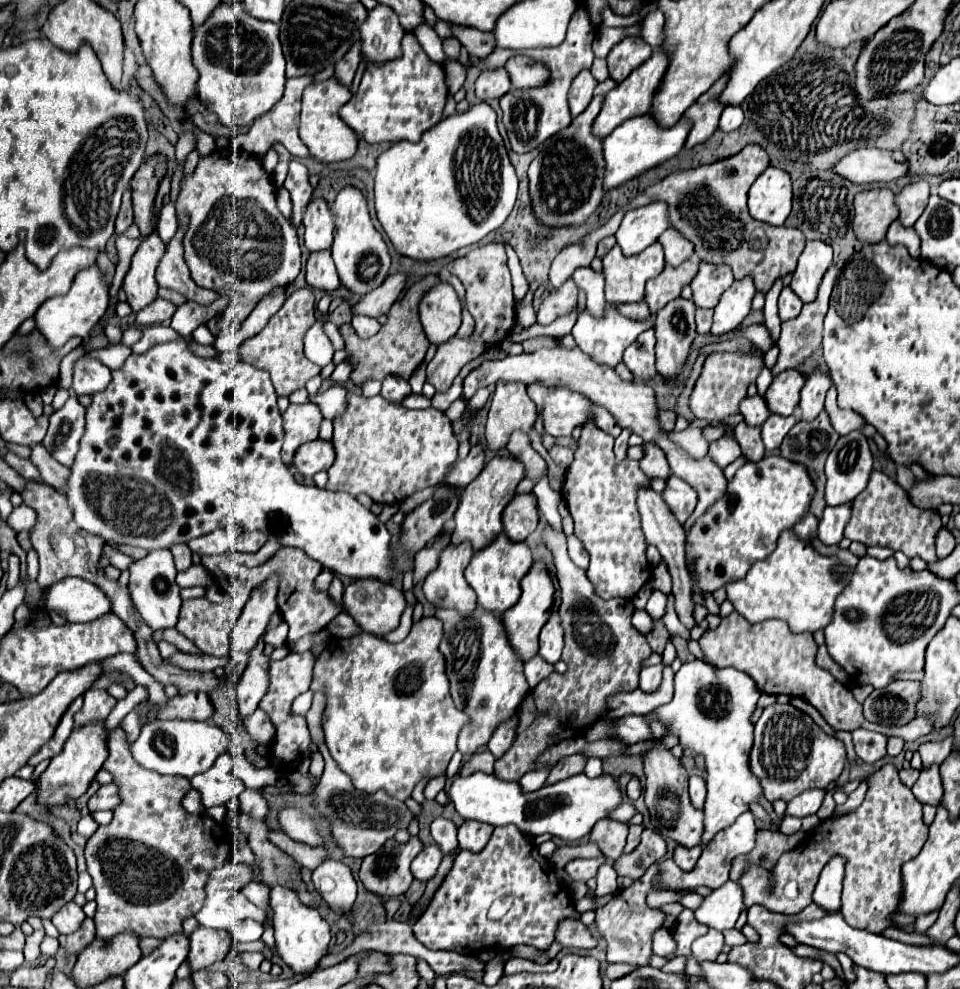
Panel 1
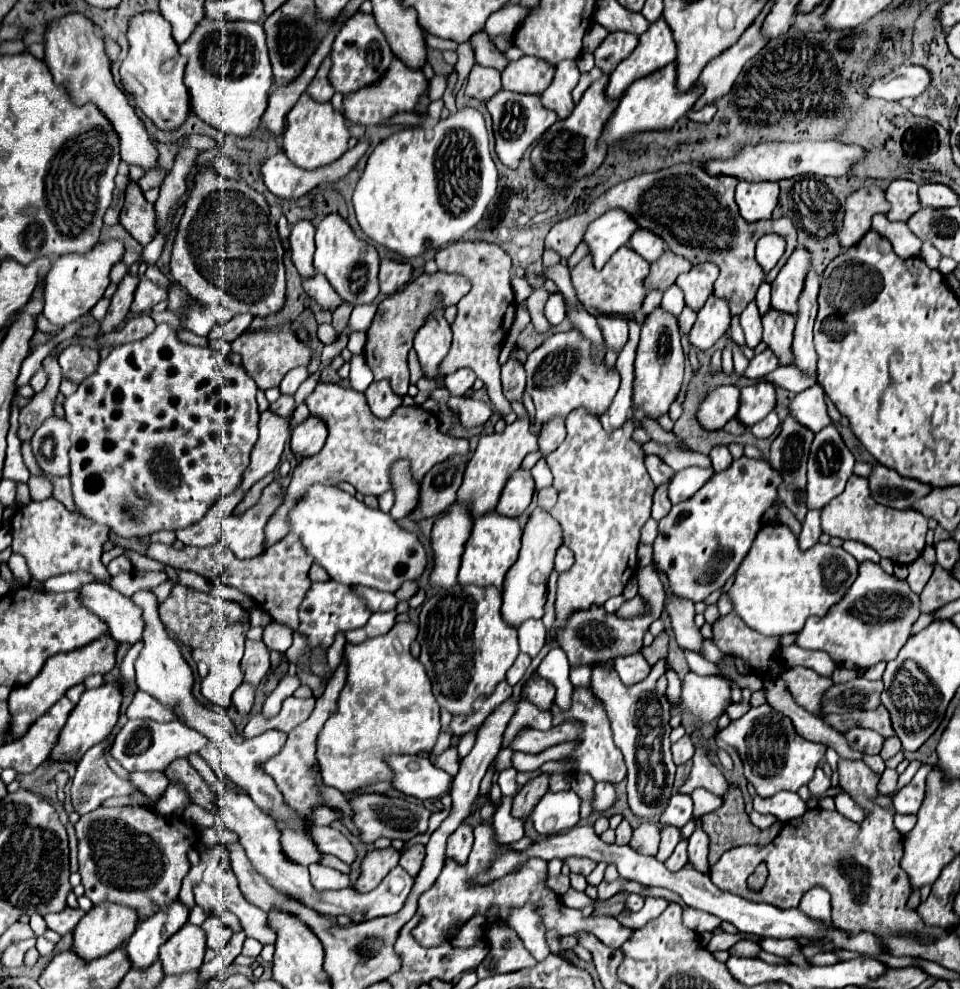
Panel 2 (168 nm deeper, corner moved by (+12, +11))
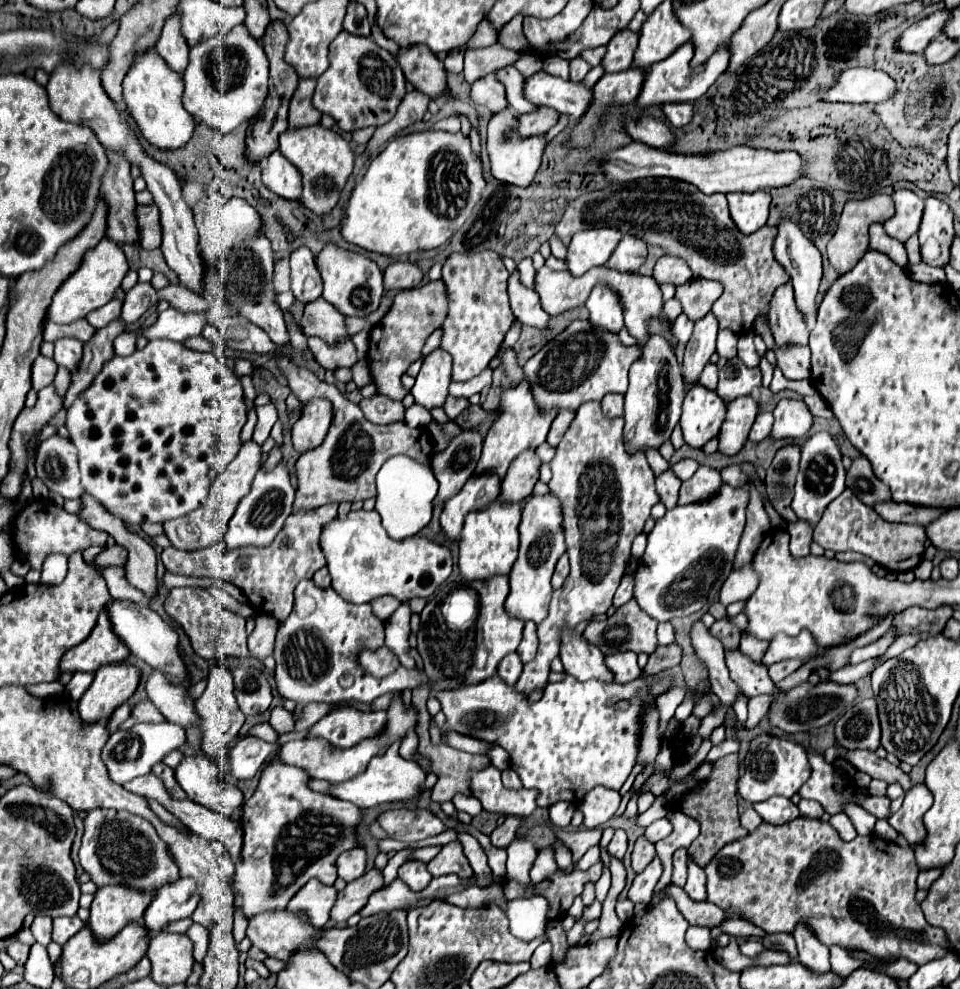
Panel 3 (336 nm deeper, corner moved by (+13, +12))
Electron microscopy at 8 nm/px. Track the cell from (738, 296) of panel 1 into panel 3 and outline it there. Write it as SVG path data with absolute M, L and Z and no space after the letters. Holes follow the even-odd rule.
M707 313L707 317L695 321L695 329L683 357L683 377L687 381L697 381L703 367L709 363L709 357L715 353L717 331L719 325L713 313Z

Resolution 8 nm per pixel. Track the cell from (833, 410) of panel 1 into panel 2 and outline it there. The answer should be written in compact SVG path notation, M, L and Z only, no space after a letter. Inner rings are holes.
M818 384L796 394L796 398L788 406L788 412L798 424L814 434L830 424L830 416L824 404L824 390Z

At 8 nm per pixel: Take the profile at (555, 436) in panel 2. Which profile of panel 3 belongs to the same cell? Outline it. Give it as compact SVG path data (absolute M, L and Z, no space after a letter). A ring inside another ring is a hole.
M559 409L557 417L555 417L553 425L551 425L549 437L547 437L547 443L549 443L551 447L557 447L557 445L559 445L559 441L561 441L561 437L565 435L565 431L567 431L567 427L569 427L569 423L571 423L571 419L573 419L573 417L575 417L575 413L573 413L573 411Z

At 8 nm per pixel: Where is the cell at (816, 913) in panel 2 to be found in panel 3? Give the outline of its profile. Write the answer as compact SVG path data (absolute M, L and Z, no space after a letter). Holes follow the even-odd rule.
M799 923L793 933L797 941L797 951L799 951L799 961L813 969L815 973L825 973L829 971L829 947L823 945L811 929L807 929L807 923Z

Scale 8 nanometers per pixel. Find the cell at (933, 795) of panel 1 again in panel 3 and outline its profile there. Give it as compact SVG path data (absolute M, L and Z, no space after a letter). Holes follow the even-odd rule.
M915 783L907 793L901 809L889 817L889 823L895 831L903 833L907 841L913 845L921 843L925 837L925 827L923 827L923 813L933 805L931 791L927 789L925 783Z

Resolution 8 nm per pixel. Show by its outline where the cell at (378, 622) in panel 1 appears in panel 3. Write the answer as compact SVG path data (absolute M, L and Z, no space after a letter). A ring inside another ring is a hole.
M377 597L375 601L371 601L373 613L375 613L381 621L387 621L399 605L401 605L401 601L395 601L395 597Z

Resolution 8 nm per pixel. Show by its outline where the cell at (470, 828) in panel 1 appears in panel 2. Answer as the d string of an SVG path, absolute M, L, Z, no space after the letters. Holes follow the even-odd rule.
M462 822L462 826L448 838L446 860L454 860L456 864L466 864L468 854L472 850L472 842L474 842L472 826L468 822Z

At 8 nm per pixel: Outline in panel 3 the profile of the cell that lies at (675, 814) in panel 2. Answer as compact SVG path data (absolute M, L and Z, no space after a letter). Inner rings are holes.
M669 817L657 819L657 821L653 821L653 823L645 829L645 837L651 839L653 843L665 839L667 835L671 835L671 821L669 821Z

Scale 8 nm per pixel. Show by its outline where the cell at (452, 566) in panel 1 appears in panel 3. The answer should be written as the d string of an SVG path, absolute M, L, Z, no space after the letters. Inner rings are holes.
M495 473L473 475L465 483L465 487L445 503L443 513L441 513L443 533L449 539L459 541L461 531L463 531L465 515L471 513L471 511L485 509L489 503L493 503L497 499L499 491L501 491L501 481Z

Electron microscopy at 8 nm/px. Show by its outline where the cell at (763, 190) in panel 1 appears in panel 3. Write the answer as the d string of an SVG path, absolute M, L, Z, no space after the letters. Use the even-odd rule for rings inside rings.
M767 191L727 193L727 201L731 217L741 233L749 235L767 223L771 207L771 195Z

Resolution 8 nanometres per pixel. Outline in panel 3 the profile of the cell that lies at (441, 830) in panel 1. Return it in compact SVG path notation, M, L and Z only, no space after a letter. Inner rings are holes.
M412 848L397 852L387 863L383 870L384 885L388 885L398 876L399 867L407 860L408 856L414 851Z

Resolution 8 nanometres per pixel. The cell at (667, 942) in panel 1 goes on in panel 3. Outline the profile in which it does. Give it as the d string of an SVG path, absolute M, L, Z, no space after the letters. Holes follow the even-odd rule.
M543 849L539 855L537 855L537 861L533 863L529 875L531 875L531 883L537 883L537 881L543 881L547 875L555 873L557 869L557 863L555 863L555 857L551 853L551 849Z

